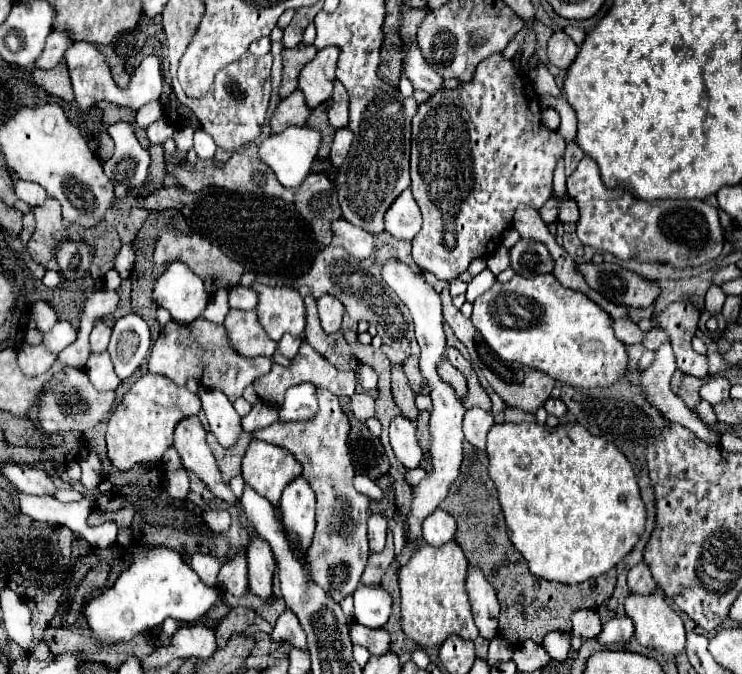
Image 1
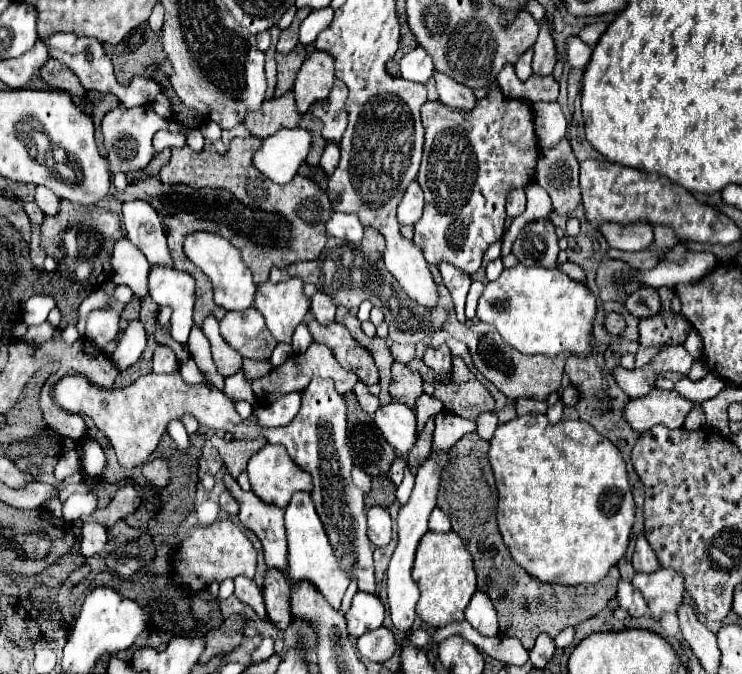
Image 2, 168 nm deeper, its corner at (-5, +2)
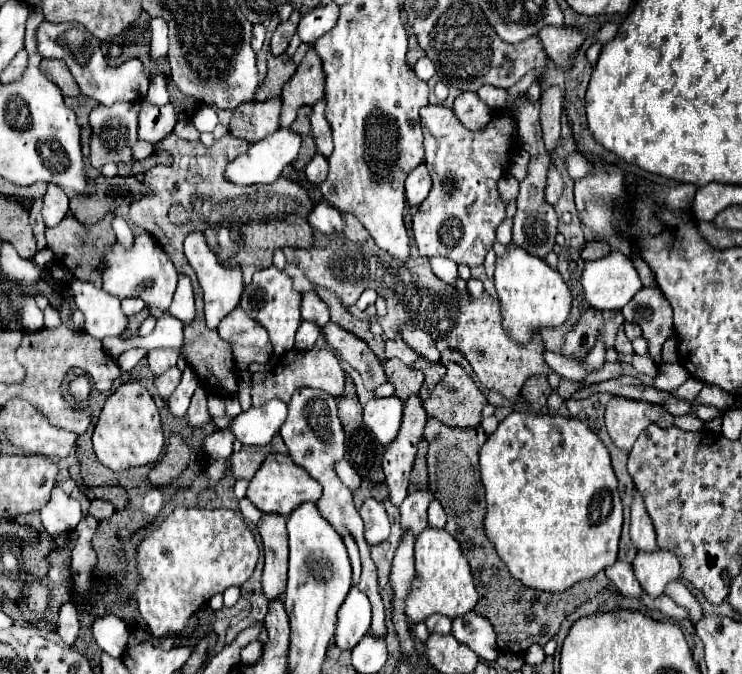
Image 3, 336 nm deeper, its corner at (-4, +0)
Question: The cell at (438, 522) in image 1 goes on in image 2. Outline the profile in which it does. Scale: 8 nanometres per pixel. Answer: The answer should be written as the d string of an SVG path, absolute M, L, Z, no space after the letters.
M435 508L431 512L431 516L429 516L429 530L431 532L449 532L451 530L451 520L441 508Z

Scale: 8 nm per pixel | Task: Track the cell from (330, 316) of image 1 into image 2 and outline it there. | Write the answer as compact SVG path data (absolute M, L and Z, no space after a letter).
M315 292L311 298L311 314L319 320L319 324L331 324L335 322L335 312L337 304L333 302L331 296L325 292Z

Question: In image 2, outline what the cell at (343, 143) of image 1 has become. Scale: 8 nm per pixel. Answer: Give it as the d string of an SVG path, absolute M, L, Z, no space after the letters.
M329 142L323 156L321 156L321 168L327 172L327 174L333 174L337 164L339 164L339 158L341 158L341 150L339 150L339 144L333 144Z

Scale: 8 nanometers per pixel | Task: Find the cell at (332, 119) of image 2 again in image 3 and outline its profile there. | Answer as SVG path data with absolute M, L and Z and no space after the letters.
M324 100L314 104L310 114L310 126L318 154L328 158L332 154L332 134L330 134L330 124L324 118Z

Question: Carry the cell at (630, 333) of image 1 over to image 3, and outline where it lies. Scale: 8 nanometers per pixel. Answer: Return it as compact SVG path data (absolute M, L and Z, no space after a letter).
M584 310L576 322L576 326L564 336L562 356L574 356L576 360L582 360L594 346L596 336L600 334L604 326L602 312L598 310Z

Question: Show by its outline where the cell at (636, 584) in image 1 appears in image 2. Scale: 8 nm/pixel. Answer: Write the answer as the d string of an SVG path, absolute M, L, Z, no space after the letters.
M645 536L637 538L635 544L635 554L633 554L633 568L637 572L655 572L655 568L659 568L659 562L655 558L655 552L651 550L651 546L647 544Z

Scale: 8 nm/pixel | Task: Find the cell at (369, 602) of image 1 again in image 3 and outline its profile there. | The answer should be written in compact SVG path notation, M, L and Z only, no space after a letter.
M352 586L344 604L338 610L334 644L340 650L352 650L368 632L370 618L372 618L372 612L370 612L370 602L366 594L362 594L356 586Z

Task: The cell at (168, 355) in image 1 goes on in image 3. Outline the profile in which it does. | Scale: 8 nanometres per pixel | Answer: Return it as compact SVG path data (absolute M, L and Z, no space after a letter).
M156 348L156 350L150 350L146 356L146 362L156 376L176 366L176 360L178 360L178 350L172 350L172 348Z

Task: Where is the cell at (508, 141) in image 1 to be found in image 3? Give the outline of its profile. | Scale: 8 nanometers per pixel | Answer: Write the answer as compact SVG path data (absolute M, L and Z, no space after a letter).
M424 106L420 110L422 130L424 130L424 148L426 148L426 164L430 166L432 174L432 190L428 198L418 206L418 212L412 218L414 228L414 240L420 250L420 254L432 258L432 256L446 256L454 260L456 264L466 264L470 268L480 266L484 262L486 252L492 248L492 242L496 238L496 226L506 218L506 205L498 194L498 180L510 166L512 156L520 150L518 144L518 132L516 122L510 114L498 114L494 122L480 132L470 132L462 126L458 118L454 118L454 112L444 106Z

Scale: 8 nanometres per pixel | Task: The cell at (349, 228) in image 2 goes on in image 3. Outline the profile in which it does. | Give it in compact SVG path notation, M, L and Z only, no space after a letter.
M324 202L316 204L316 208L306 216L306 220L310 222L312 228L320 230L320 232L340 232L342 230L342 218L340 218L340 212Z

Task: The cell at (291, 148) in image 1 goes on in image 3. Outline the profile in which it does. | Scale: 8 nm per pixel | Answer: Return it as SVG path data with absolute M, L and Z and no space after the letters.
M280 128L274 134L270 134L268 138L252 144L244 154L240 154L236 160L232 160L224 170L226 180L232 184L238 184L238 186L272 184L282 174L282 170L296 160L298 150L300 150L300 136L288 128Z

